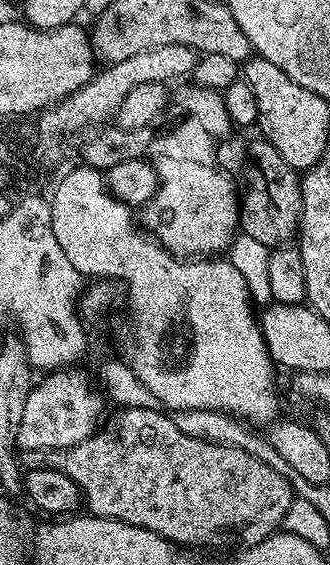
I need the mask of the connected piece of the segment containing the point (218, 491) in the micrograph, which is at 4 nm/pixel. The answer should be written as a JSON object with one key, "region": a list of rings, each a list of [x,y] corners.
{"region":[[[125,407],[118,413],[120,415],[116,419],[108,418],[85,441],[63,451],[22,450],[20,466],[27,471],[49,468],[65,473],[79,487],[82,502],[91,510],[88,512],[92,516],[116,519],[146,531],[158,531],[161,538],[187,549],[223,547],[234,531],[243,531],[242,542],[250,545],[268,539],[280,530],[293,492],[285,476],[277,470],[236,447],[201,441],[181,433],[174,418],[162,410]]]}

